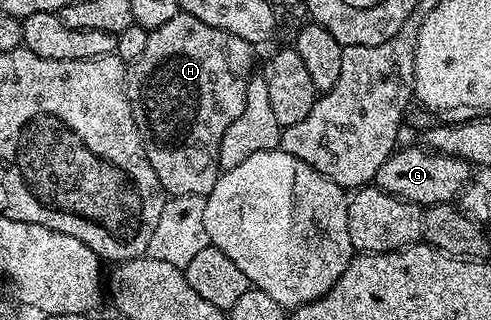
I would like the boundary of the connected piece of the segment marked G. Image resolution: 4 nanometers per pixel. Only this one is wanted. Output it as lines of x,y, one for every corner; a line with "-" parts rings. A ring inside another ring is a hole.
418,144
404,146
395,149
390,158
384,160
384,164
380,164
380,172
376,172
373,185
392,196
415,202
423,208
441,202
453,203
461,195
471,176
470,163
452,156
444,156
436,150
428,150

